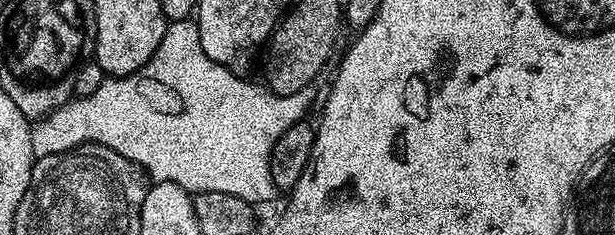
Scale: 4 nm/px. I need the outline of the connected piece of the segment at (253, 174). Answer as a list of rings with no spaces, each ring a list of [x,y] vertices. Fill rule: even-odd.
[[[195,19],[174,20],[164,31],[158,50],[134,74],[105,78],[94,94],[73,98],[32,128],[32,155],[39,158],[62,154],[80,144],[101,144],[122,158],[130,158],[156,182],[174,182],[190,194],[217,192],[234,194],[254,206],[261,206],[277,195],[270,178],[270,154],[274,142],[290,126],[309,114],[308,107],[316,100],[315,83],[307,84],[301,92],[280,96],[263,83],[251,84],[243,75],[218,66],[214,58],[202,50]]]

